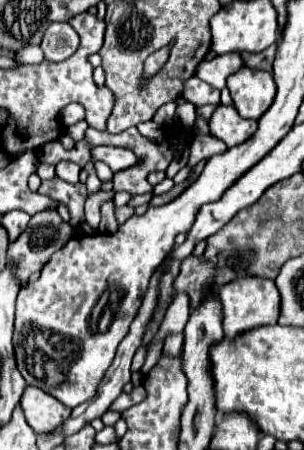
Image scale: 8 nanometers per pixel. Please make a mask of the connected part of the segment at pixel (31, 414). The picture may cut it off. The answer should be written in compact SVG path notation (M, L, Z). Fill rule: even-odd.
M26 386L20 406L24 410L26 422L38 434L56 430L70 418L70 412L72 412L70 408L60 404L56 398L52 398L50 394L46 394L44 390L34 388L34 386Z

